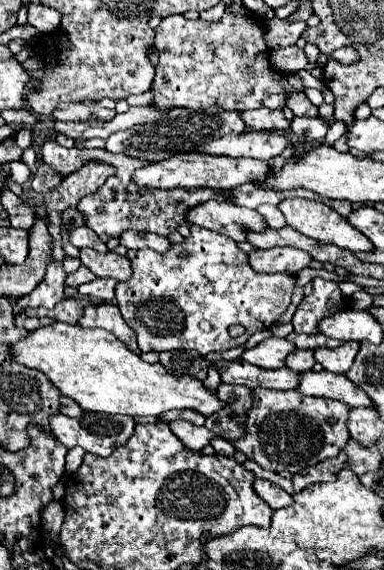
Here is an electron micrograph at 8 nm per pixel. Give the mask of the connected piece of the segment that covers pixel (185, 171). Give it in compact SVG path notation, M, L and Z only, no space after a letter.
M177 153L165 161L149 163L137 169L131 181L139 187L147 189L191 189L191 187L209 187L209 189L235 189L243 183L253 183L255 179L263 179L269 173L269 165L259 159L245 159L245 157L215 157L215 155L201 155L201 153Z

